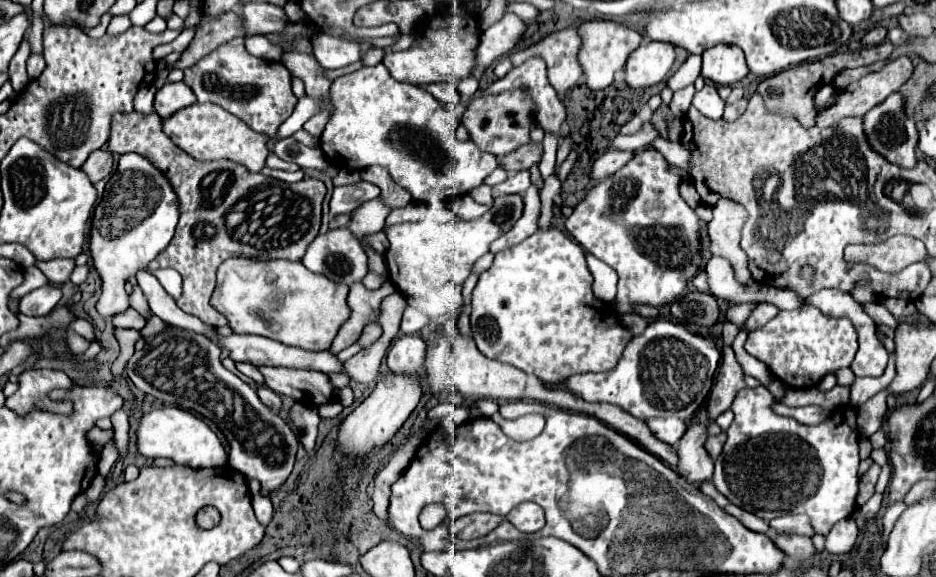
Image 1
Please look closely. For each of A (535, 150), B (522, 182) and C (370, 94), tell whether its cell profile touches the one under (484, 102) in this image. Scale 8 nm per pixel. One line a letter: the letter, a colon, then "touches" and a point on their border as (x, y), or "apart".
A: touches (515, 149)
B: apart
C: touches (482, 150)

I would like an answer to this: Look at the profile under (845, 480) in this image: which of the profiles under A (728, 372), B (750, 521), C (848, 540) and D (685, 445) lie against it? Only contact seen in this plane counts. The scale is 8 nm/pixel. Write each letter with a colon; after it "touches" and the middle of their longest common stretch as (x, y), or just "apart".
A: touches (735, 395)
B: touches (749, 512)
C: touches (835, 523)
D: touches (713, 469)

